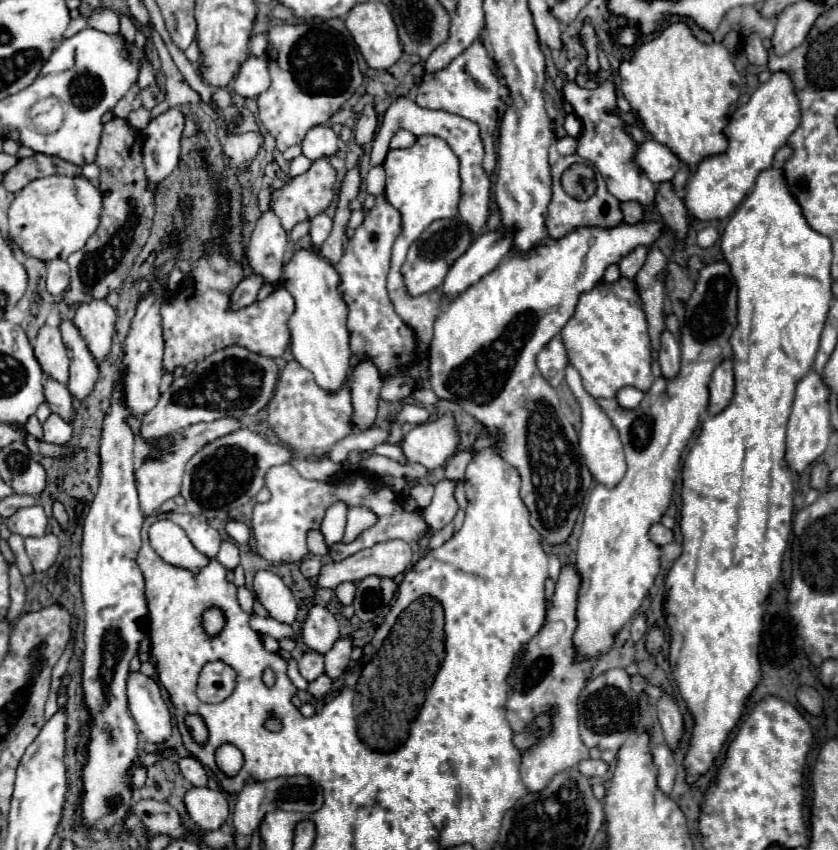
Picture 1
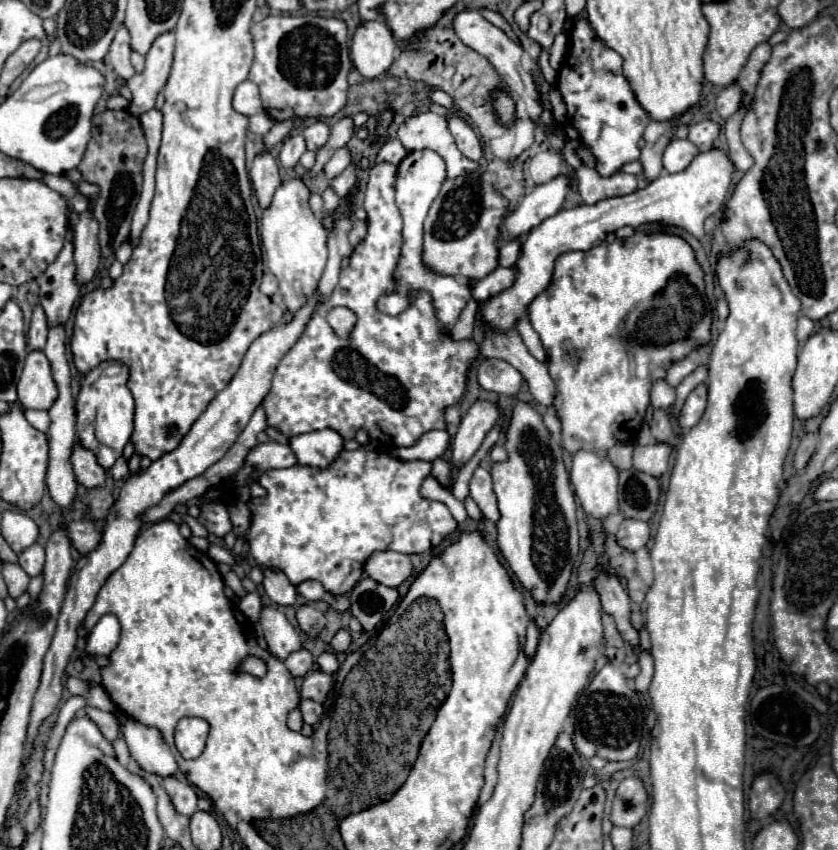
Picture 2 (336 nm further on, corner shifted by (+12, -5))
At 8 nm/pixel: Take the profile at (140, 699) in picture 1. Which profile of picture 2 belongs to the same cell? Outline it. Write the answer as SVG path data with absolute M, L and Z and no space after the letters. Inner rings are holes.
M133 718L123 724L123 736L129 746L131 758L147 772L159 776L173 776L177 762L161 738L161 732L153 726L145 726Z

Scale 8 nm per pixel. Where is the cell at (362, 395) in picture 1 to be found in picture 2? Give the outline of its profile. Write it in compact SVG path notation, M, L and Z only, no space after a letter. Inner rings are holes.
M331 428L299 434L289 440L289 446L295 452L299 464L311 464L315 468L325 468L331 464L331 460L335 460L335 456L341 452L343 444L343 436Z

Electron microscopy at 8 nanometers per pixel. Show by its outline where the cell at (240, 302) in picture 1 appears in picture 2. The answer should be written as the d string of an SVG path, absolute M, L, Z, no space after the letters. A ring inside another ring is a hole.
M265 272L265 274L263 274L263 280L261 280L259 290L261 290L265 296L271 296L271 294L277 292L277 280L275 280L275 276L273 276L271 272Z

